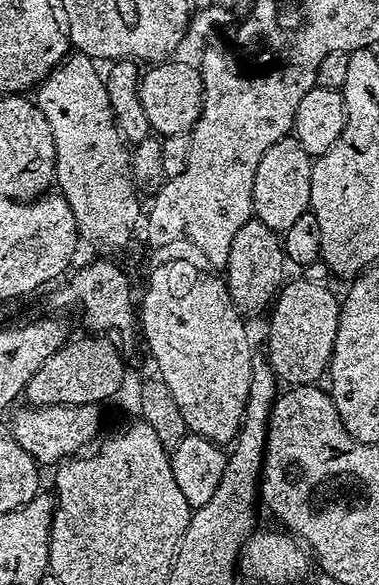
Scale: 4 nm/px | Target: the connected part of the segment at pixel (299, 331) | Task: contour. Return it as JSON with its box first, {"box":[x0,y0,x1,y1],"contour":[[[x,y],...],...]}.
{"box":[269,277,341,385],"contour":[[[299,277],[296,283],[288,282],[278,292],[270,308],[271,328],[269,339],[269,360],[278,378],[287,385],[315,385],[319,378],[328,374],[331,354],[337,341],[341,299],[330,291],[326,282],[314,283]]]}

